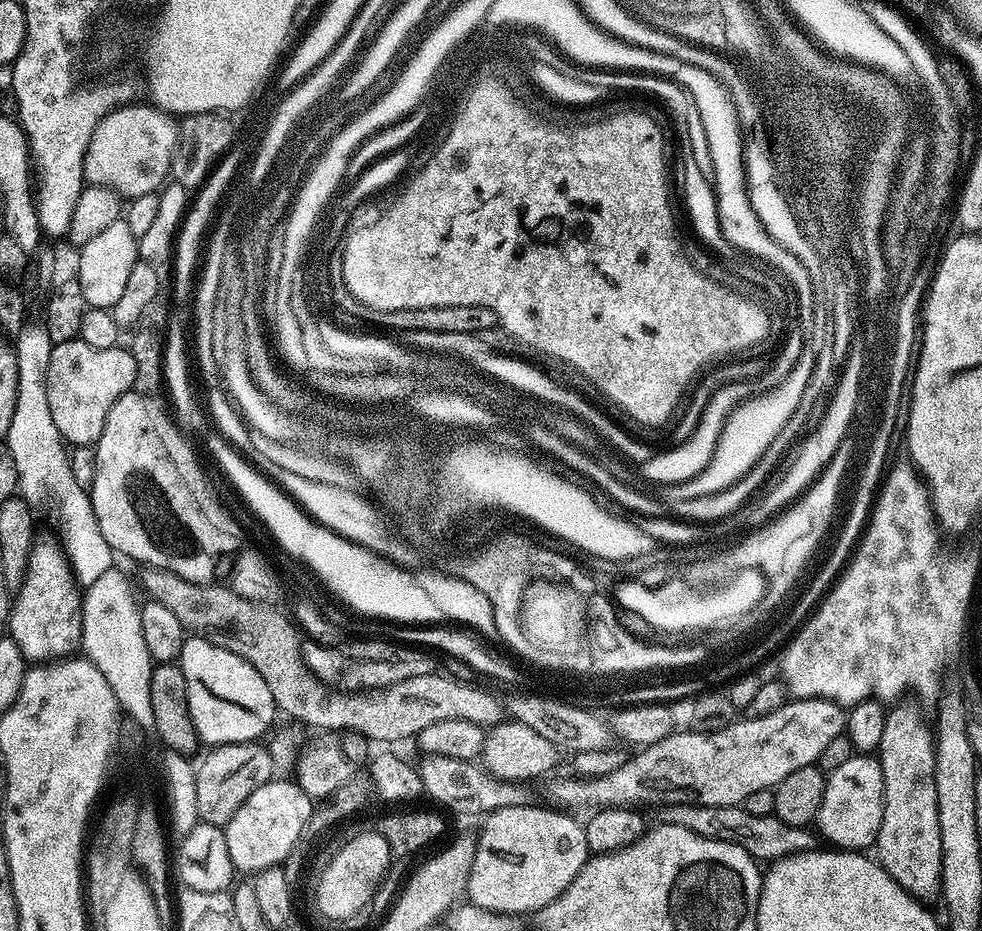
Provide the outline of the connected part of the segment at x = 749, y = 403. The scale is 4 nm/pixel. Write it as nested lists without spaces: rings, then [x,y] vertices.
[[[805,351],[804,355],[798,358],[794,370],[786,376],[786,380],[781,385],[745,399],[744,403],[732,412],[726,422],[714,452],[714,458],[710,458],[706,470],[702,470],[702,474],[681,484],[667,485],[663,489],[665,498],[669,502],[675,502],[718,494],[722,490],[726,490],[726,486],[734,486],[734,482],[738,482],[738,478],[745,476],[758,462],[758,458],[762,458],[762,454],[766,454],[766,446],[770,446],[770,442],[774,442],[774,438],[781,433],[782,426],[786,426],[786,422],[794,414],[794,410],[798,410],[798,402],[802,402],[802,394],[806,391],[806,384],[810,382],[810,374],[814,374],[815,361],[815,351]]]

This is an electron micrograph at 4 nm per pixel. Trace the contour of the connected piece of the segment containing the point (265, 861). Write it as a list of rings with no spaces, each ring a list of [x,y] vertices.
[[[273,778],[258,786],[258,790],[254,790],[254,794],[250,794],[250,798],[246,798],[242,806],[238,806],[238,814],[234,814],[234,818],[230,818],[224,828],[233,869],[237,873],[259,874],[268,868],[281,867],[284,859],[297,851],[296,843],[299,842],[300,835],[305,835],[313,807],[314,802],[295,779]]]

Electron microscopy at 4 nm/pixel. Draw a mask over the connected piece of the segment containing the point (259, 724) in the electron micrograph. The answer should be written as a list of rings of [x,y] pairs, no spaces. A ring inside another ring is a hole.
[[[189,635],[185,639],[178,661],[182,674],[186,674],[186,694],[190,706],[190,718],[194,722],[194,730],[201,741],[208,746],[220,744],[251,744],[261,739],[260,735],[278,716],[278,709],[266,682],[262,682],[262,674],[250,666],[238,654],[218,646],[214,642],[202,639],[201,636]]]

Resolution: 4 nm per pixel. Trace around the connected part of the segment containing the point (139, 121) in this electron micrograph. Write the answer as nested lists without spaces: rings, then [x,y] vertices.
[[[140,103],[116,108],[106,114],[102,122],[98,122],[90,138],[90,146],[86,146],[82,165],[88,184],[105,184],[116,189],[124,198],[159,193],[169,179],[172,155],[180,137],[180,124],[176,116],[151,103]]]

